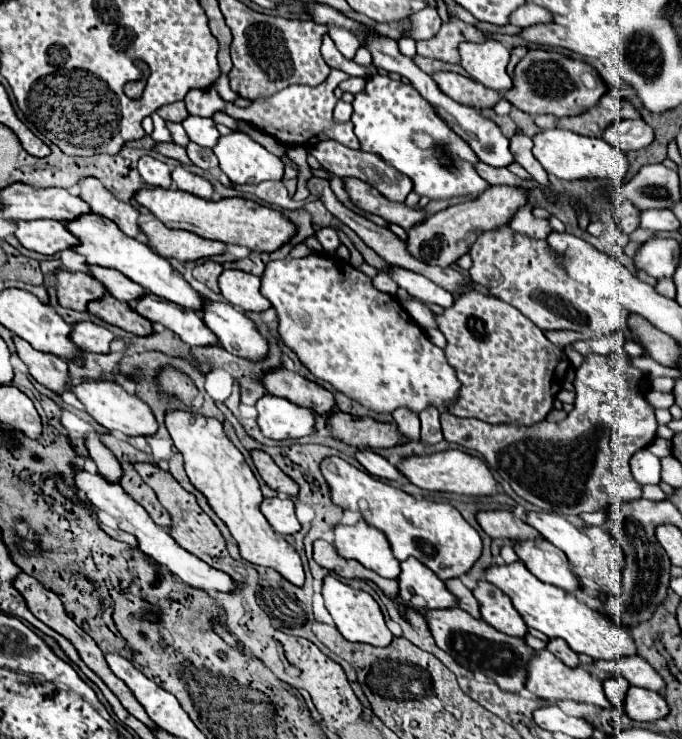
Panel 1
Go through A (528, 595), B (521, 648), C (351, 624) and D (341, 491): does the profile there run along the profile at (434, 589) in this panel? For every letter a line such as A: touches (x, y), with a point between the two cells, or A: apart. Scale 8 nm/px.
A: apart
B: touches (441, 608)
C: apart
D: touches (424, 565)

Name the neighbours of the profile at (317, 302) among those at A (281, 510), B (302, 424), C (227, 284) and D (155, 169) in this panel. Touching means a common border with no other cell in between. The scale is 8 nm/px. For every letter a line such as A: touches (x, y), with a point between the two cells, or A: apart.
A: apart
B: apart
C: touches (262, 293)
D: apart

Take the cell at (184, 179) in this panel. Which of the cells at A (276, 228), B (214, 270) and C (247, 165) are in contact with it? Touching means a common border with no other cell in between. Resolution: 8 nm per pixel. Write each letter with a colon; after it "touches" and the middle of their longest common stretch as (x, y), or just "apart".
A: touches (191, 193)
B: apart
C: apart

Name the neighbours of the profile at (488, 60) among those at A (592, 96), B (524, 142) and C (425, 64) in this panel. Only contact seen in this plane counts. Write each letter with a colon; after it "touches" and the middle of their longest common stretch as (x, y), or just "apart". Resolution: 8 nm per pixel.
A: touches (512, 85)
B: apart
C: touches (465, 71)

